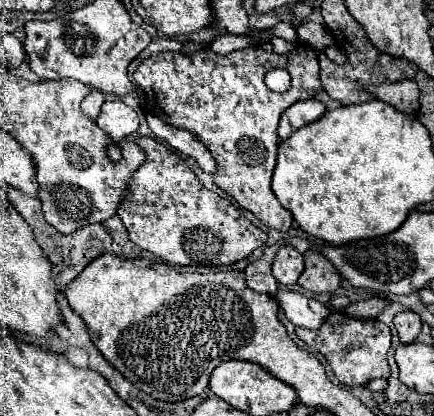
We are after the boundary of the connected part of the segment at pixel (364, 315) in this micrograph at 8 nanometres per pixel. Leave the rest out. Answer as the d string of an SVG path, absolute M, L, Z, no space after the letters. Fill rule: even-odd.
M368 298L368 300L360 300L356 304L350 304L346 308L346 314L352 318L360 318L360 320L368 320L368 318L378 318L378 314L384 310L386 302L382 298Z

